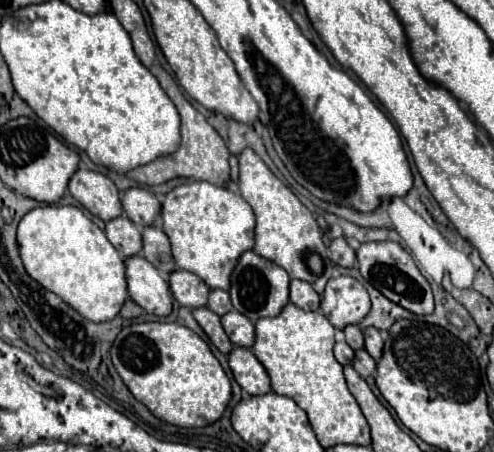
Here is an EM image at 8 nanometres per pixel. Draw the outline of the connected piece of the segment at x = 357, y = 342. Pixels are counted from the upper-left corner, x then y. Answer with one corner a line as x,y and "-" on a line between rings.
357,324
347,326
343,332
345,332
345,340
347,340
347,344
349,344
353,350
361,350
361,348
363,348
365,340
363,340
363,332
361,332
361,328
359,328

